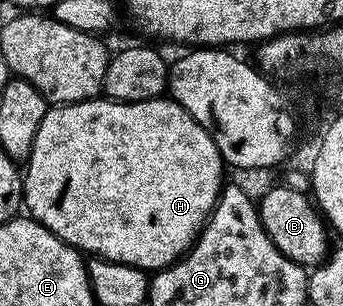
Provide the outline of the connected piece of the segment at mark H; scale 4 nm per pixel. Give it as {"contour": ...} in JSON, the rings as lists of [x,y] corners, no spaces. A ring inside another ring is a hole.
{"contour":[[[101,96],[86,102],[53,105],[38,128],[38,136],[34,136],[34,144],[32,151],[28,153],[26,165],[28,165],[28,170],[26,166],[22,174],[24,183],[22,202],[26,210],[28,206],[27,213],[31,217],[41,222],[52,234],[57,234],[63,242],[69,242],[71,246],[76,247],[85,255],[106,258],[110,262],[121,262],[127,266],[137,266],[145,272],[163,270],[173,262],[179,262],[187,254],[189,248],[195,244],[201,230],[204,229],[204,223],[211,216],[212,209],[216,207],[216,201],[226,182],[224,179],[226,163],[220,157],[218,148],[206,132],[206,128],[202,128],[202,124],[198,124],[194,116],[186,112],[186,108],[182,108],[168,96],[141,102],[113,102]]]}

